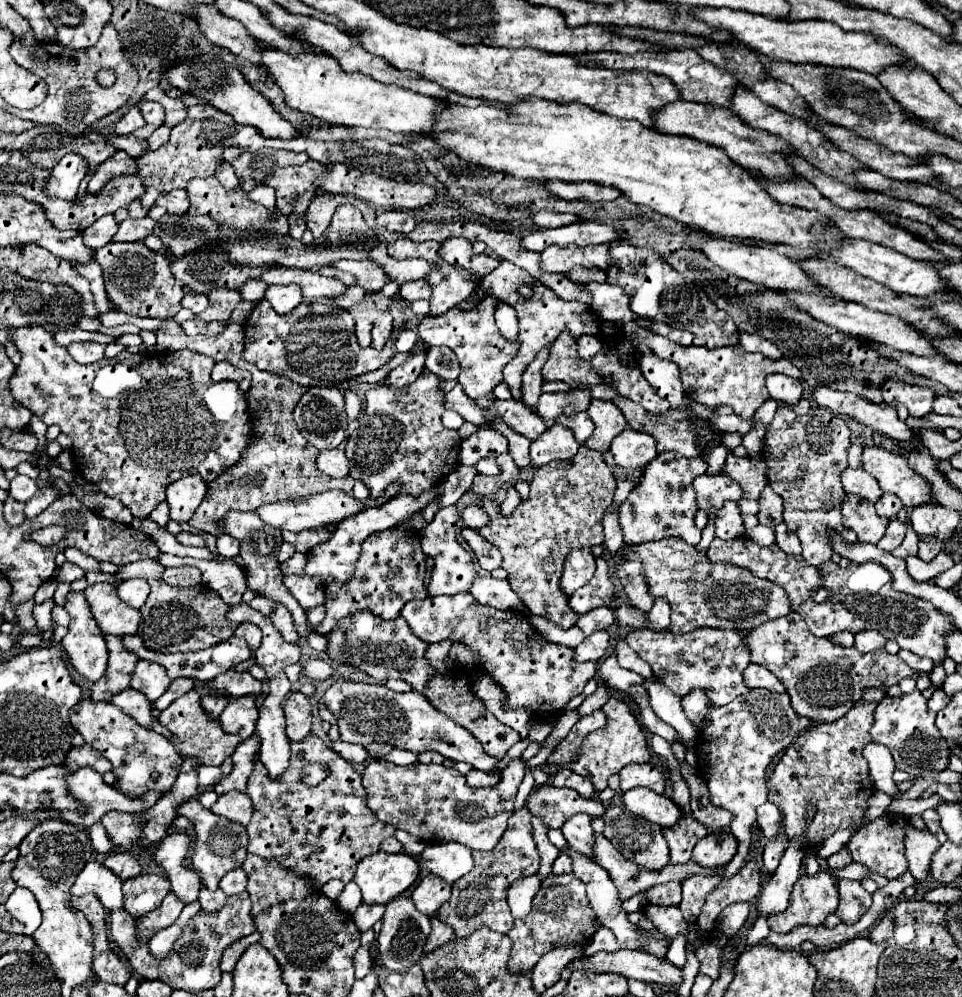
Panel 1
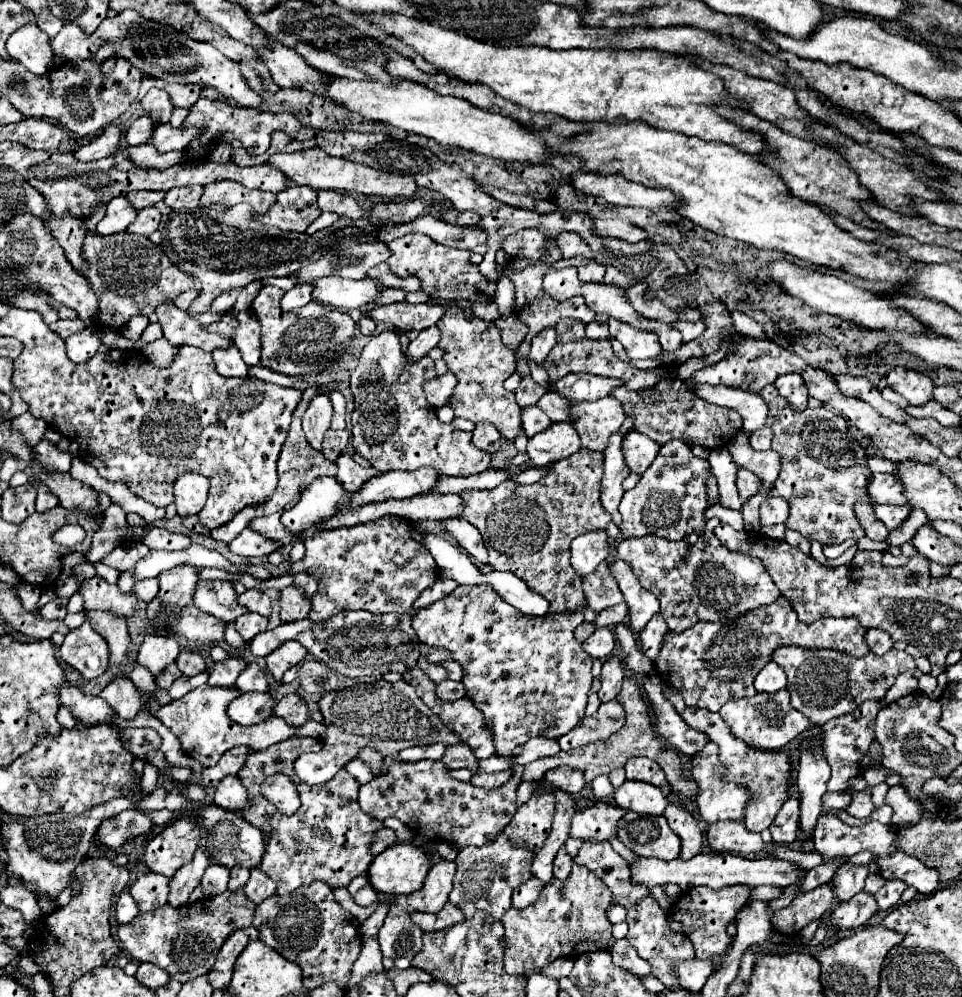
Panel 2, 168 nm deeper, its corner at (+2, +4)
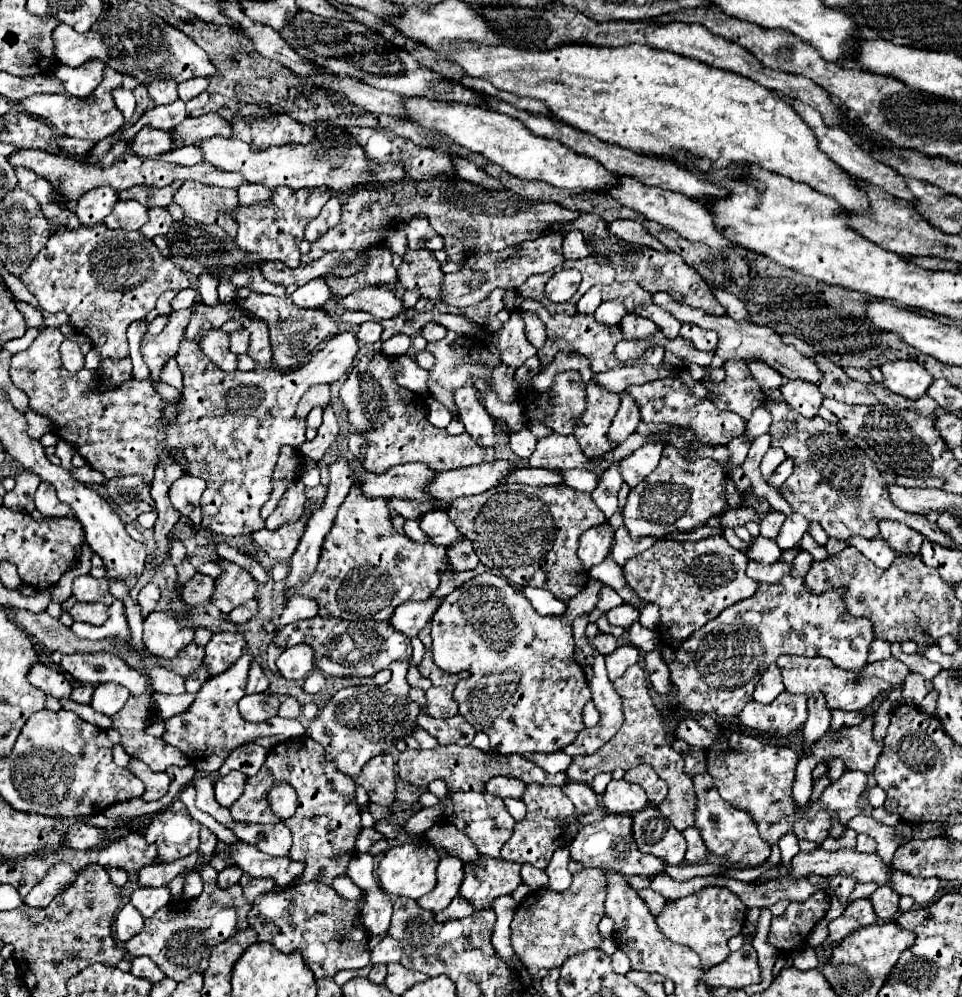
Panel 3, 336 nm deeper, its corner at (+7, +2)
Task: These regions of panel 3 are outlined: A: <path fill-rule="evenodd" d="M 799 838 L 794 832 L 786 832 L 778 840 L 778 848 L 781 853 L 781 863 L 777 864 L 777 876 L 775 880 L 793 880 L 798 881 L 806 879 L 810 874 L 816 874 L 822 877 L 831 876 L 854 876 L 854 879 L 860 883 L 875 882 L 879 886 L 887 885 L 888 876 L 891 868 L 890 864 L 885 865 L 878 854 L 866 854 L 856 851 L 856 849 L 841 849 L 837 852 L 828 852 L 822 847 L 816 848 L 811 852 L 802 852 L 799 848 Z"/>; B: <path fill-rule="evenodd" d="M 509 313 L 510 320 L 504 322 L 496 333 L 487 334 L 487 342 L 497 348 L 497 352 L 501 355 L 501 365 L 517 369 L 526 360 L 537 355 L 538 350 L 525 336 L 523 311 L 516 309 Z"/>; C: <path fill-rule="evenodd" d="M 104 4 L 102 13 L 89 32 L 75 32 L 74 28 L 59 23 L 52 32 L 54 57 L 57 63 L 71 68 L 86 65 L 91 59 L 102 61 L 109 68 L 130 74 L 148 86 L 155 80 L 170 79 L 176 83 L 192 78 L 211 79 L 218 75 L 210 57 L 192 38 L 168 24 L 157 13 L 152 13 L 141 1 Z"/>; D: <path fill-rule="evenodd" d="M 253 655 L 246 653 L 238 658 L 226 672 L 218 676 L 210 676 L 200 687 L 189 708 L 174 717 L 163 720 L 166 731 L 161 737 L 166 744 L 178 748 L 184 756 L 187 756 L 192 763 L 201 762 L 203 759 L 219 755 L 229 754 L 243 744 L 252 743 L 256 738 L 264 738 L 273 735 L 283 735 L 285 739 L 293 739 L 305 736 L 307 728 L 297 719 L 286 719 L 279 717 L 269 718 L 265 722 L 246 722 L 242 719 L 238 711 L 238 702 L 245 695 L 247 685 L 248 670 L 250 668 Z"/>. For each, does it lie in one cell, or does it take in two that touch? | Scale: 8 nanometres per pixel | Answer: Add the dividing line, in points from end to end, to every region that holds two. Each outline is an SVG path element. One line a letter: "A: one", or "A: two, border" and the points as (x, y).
A: two, border (800, 851), (788, 864), (781, 863)
B: one
C: one
D: one

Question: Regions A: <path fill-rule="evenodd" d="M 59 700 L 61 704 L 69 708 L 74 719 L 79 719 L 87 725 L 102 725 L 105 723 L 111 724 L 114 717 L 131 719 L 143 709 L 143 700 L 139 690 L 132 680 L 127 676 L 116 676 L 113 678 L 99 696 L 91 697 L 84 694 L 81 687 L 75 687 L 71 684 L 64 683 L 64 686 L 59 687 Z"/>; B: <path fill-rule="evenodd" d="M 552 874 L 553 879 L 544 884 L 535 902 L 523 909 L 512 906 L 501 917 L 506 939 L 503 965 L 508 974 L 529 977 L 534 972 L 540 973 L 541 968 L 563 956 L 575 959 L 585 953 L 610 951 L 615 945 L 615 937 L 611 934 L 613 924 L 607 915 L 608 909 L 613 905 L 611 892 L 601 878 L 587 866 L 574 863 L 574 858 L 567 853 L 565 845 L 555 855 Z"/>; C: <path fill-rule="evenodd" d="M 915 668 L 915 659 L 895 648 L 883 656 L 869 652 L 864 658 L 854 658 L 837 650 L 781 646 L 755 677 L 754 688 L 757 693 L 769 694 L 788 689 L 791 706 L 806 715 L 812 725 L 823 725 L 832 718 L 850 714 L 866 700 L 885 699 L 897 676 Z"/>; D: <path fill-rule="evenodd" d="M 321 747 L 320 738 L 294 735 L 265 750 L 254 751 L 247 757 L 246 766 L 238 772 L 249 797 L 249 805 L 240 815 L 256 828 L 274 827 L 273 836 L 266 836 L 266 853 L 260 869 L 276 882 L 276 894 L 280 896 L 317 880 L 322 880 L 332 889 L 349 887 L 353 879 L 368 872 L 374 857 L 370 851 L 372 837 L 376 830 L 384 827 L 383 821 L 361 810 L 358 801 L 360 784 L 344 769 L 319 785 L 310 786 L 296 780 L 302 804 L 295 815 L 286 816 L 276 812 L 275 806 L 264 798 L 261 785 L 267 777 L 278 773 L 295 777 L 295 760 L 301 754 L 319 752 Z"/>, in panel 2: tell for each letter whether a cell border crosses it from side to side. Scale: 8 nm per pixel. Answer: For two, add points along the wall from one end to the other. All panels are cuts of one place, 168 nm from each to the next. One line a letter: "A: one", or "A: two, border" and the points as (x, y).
A: two, border (99, 695), (108, 705), (118, 714)
B: two, border (573, 862), (570, 872), (564, 879), (559, 880), (553, 877)
C: two, border (772, 661), (786, 674), (786, 688)
D: one

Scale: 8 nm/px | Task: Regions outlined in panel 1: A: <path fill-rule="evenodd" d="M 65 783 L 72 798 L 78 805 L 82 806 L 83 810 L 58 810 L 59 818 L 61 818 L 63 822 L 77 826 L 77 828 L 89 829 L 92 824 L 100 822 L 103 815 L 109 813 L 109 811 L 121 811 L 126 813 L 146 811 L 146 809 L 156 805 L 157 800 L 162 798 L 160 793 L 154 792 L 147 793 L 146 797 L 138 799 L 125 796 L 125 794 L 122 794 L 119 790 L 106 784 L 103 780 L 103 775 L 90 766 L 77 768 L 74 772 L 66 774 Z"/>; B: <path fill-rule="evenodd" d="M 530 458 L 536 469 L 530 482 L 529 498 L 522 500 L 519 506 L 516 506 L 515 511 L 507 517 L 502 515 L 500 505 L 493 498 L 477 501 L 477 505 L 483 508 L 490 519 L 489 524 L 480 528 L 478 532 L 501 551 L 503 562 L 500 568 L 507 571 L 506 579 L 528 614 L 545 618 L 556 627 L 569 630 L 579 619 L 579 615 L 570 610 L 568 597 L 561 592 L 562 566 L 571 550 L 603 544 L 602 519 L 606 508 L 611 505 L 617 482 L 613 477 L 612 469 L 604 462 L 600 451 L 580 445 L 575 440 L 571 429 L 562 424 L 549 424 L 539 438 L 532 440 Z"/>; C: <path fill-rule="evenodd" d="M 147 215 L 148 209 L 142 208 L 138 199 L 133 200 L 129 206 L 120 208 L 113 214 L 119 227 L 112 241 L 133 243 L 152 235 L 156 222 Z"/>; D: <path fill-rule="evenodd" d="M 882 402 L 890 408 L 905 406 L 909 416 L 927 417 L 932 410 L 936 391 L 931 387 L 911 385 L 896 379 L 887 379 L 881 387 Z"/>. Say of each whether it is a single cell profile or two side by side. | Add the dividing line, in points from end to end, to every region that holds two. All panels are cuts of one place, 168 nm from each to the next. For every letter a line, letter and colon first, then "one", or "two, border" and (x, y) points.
A: one
B: two, border (580, 445), (576, 452), (567, 459), (552, 460), (535, 467)
C: two, border (146, 217), (128, 218), (119, 223)
D: one

